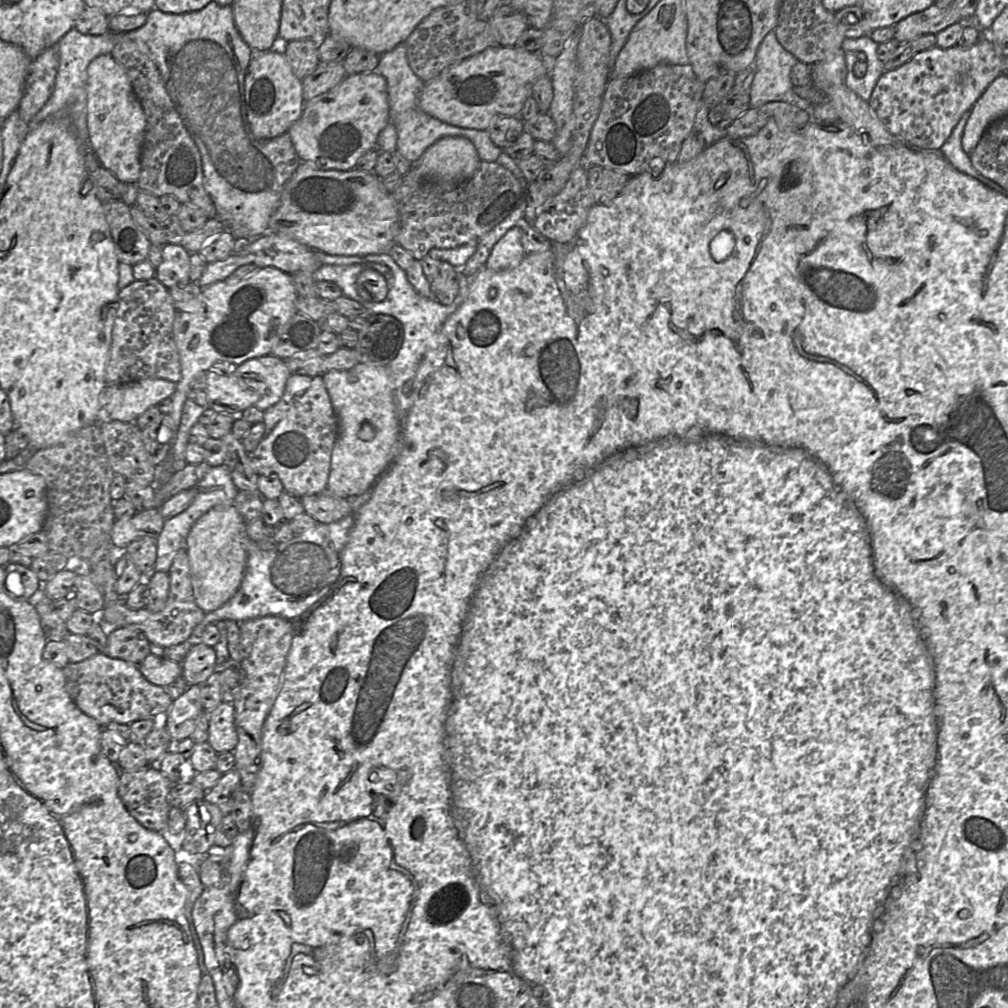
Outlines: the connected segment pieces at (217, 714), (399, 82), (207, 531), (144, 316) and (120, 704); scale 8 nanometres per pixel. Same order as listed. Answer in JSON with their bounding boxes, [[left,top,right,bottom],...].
[[207,702,238,753],[375,43,503,164],[186,506,249,613],[105,277,180,385],[62,652,172,728]]

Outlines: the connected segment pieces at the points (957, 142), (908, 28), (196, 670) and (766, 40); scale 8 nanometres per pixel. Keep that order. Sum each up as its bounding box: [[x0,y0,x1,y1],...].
[[939,111,999,190],[894,4,976,43],[181,643,216,686],[749,29,813,111]]

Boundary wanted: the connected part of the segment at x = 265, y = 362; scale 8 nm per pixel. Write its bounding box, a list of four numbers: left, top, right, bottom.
[206,354,291,417]

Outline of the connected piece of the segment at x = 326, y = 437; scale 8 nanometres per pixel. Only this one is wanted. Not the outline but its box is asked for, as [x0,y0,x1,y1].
[249,376,338,499]

